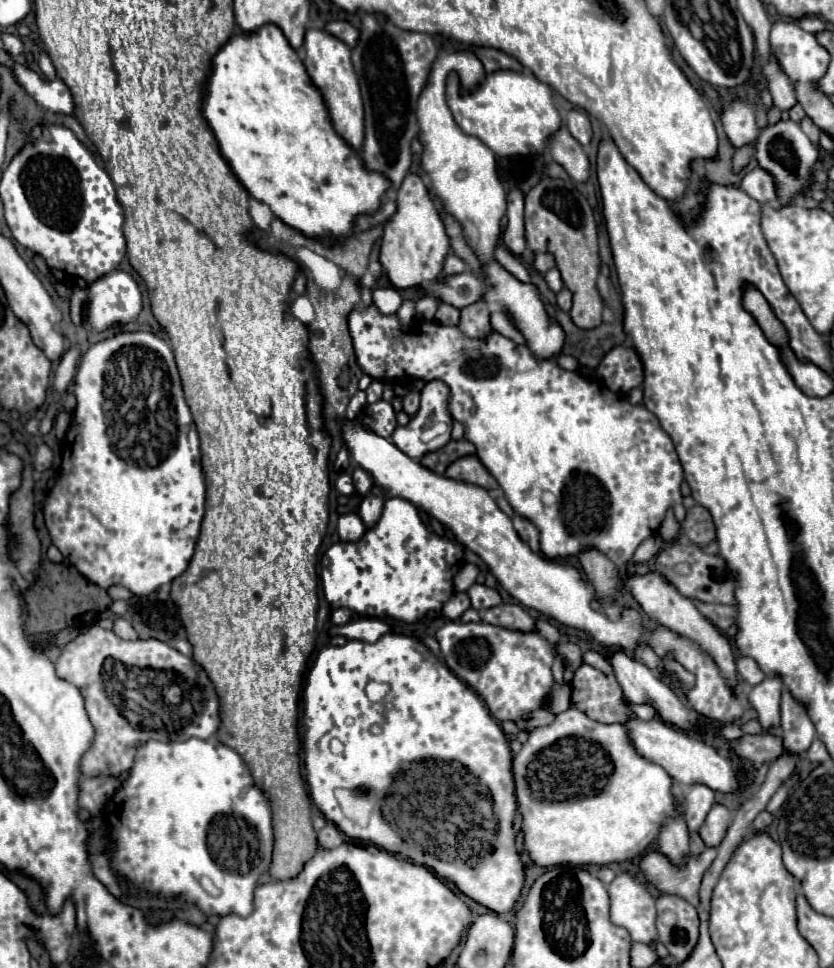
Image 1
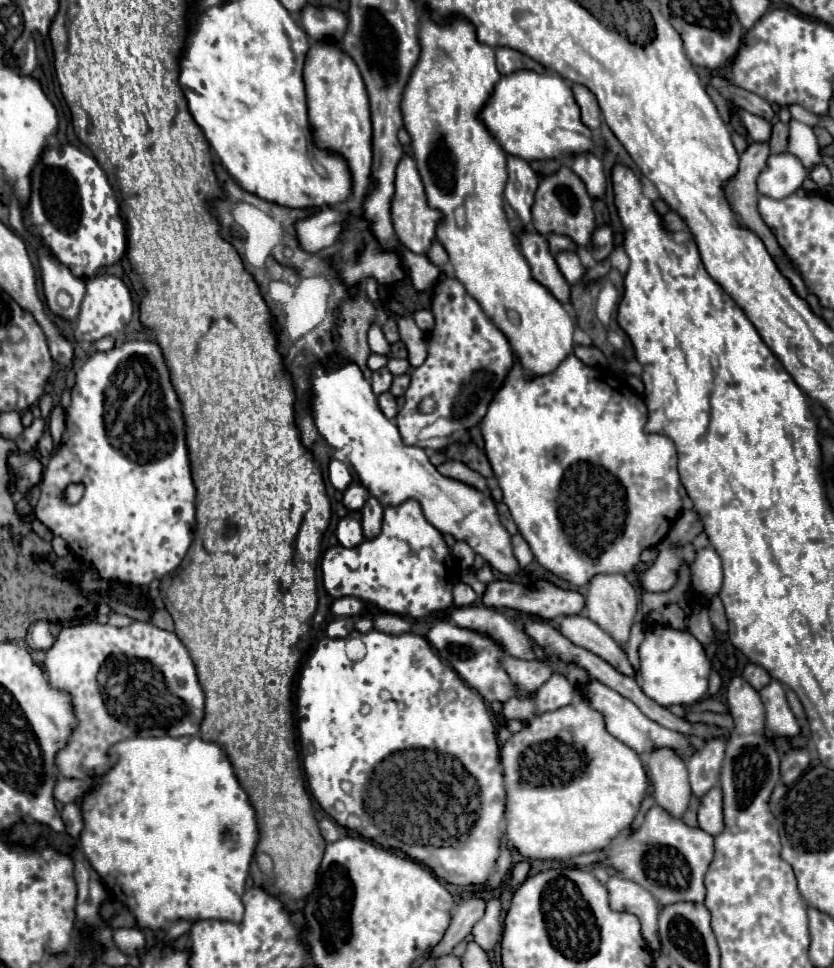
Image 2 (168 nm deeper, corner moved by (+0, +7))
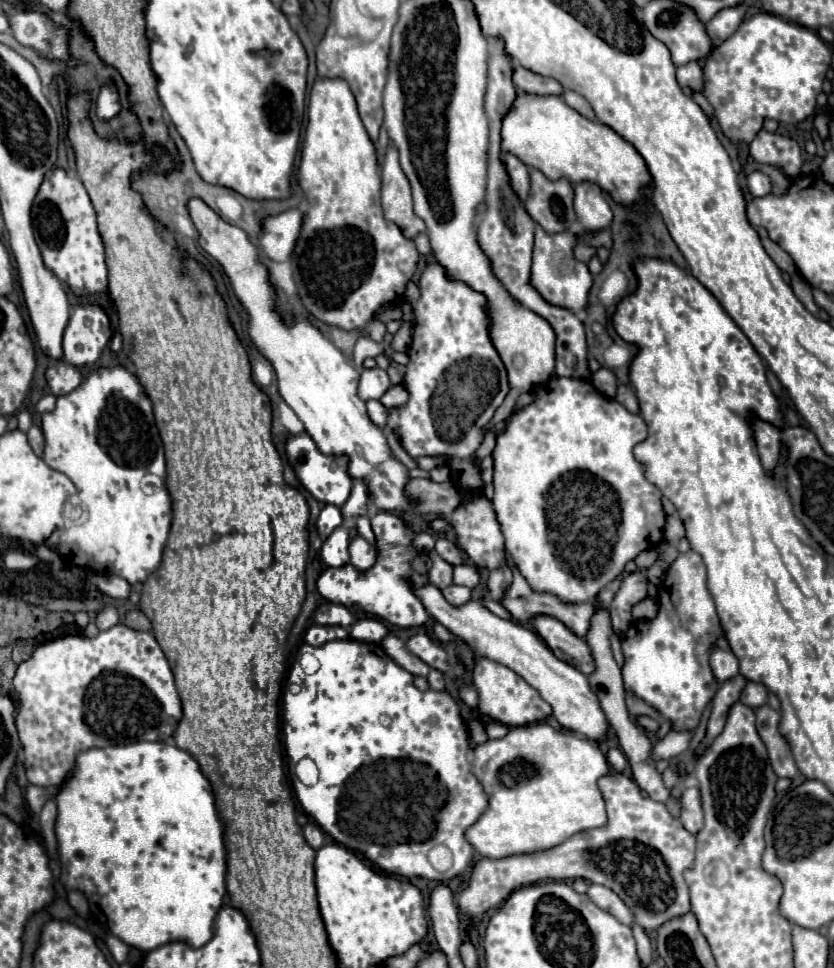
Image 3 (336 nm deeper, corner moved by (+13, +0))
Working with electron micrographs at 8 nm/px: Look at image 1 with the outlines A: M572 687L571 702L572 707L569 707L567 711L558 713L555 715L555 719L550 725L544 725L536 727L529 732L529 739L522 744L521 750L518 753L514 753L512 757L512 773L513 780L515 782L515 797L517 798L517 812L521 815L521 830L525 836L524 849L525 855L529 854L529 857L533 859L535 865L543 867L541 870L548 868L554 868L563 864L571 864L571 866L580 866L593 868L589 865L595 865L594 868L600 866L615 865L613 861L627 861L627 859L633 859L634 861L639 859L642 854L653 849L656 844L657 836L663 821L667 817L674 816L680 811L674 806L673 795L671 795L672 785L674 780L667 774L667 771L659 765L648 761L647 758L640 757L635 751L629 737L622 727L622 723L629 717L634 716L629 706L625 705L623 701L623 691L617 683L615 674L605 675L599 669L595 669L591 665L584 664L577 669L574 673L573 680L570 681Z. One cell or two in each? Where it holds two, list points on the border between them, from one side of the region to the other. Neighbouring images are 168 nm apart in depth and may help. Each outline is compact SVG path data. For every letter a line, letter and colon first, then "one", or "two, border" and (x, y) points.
A: two, border (572, 707), (574, 706), (582, 710), (594, 720), (618, 722), (621, 724)

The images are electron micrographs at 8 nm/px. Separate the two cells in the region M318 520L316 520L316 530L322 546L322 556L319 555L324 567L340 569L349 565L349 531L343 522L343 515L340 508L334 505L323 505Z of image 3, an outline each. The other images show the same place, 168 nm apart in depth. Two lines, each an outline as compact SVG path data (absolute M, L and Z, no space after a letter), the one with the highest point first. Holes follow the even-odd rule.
M325 504L321 510L318 520L316 520L316 530L318 531L316 539L323 543L338 526L343 526L345 523L339 507Z
M346 525L338 526L330 537L325 542L320 543L322 546L322 556L319 555L320 560L323 562L324 567L340 569L349 565L349 531Z

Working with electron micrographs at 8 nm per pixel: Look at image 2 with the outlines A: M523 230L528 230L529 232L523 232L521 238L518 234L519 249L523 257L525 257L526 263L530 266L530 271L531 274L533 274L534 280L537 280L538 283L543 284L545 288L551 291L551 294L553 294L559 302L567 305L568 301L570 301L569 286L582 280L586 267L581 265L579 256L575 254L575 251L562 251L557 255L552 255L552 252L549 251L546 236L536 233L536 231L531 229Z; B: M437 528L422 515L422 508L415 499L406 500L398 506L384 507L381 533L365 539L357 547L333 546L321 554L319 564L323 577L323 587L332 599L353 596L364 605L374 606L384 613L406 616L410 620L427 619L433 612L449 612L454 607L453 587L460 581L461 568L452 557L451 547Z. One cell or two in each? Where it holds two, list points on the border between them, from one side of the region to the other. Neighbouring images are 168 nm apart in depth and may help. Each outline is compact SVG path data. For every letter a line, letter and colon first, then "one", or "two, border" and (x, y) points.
A: two, border (554, 255), (556, 265), (569, 285)
B: one

